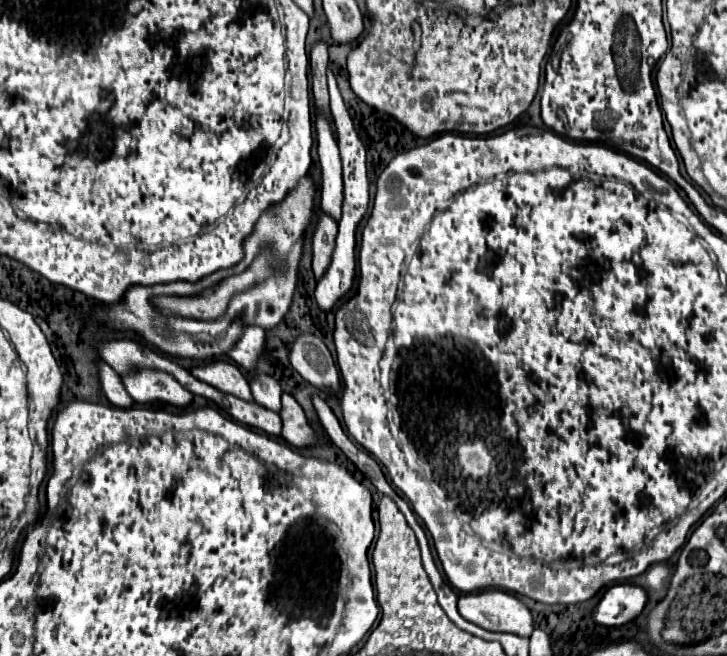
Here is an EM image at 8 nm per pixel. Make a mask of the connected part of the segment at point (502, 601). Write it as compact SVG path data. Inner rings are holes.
M484 589L458 597L458 611L464 619L488 629L530 637L532 615L528 607L502 589Z

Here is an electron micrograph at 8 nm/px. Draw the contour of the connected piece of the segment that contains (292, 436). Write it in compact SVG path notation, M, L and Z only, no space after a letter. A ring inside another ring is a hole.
M282 393L282 437L292 443L294 447L306 447L314 443L314 433L306 421L306 415L302 407L296 403L296 399L290 393Z

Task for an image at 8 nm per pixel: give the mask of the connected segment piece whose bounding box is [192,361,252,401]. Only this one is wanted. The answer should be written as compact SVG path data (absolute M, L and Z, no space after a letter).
M210 361L204 365L198 365L192 369L192 375L196 379L224 391L230 395L236 395L244 401L252 401L248 379L240 373L240 369L228 361Z

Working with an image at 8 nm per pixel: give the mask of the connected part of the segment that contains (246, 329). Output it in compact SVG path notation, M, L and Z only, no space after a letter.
M242 325L240 339L232 345L232 351L228 351L228 357L234 359L244 369L254 369L256 359L262 353L264 345L264 329L256 325Z

